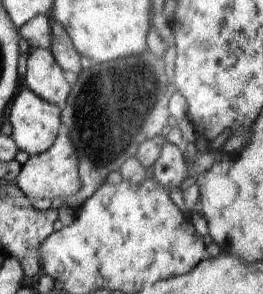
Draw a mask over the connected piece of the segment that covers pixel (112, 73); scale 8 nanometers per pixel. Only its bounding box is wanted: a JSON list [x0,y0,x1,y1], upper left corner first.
[60,49,173,207]

